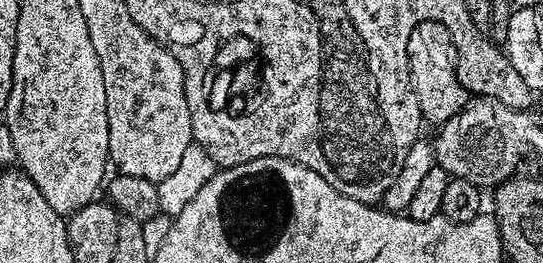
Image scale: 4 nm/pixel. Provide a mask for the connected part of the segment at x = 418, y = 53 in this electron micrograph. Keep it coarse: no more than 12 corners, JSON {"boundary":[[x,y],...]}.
{"boundary":[[424,21],[408,37],[419,116],[447,123],[466,107],[448,29]]}

